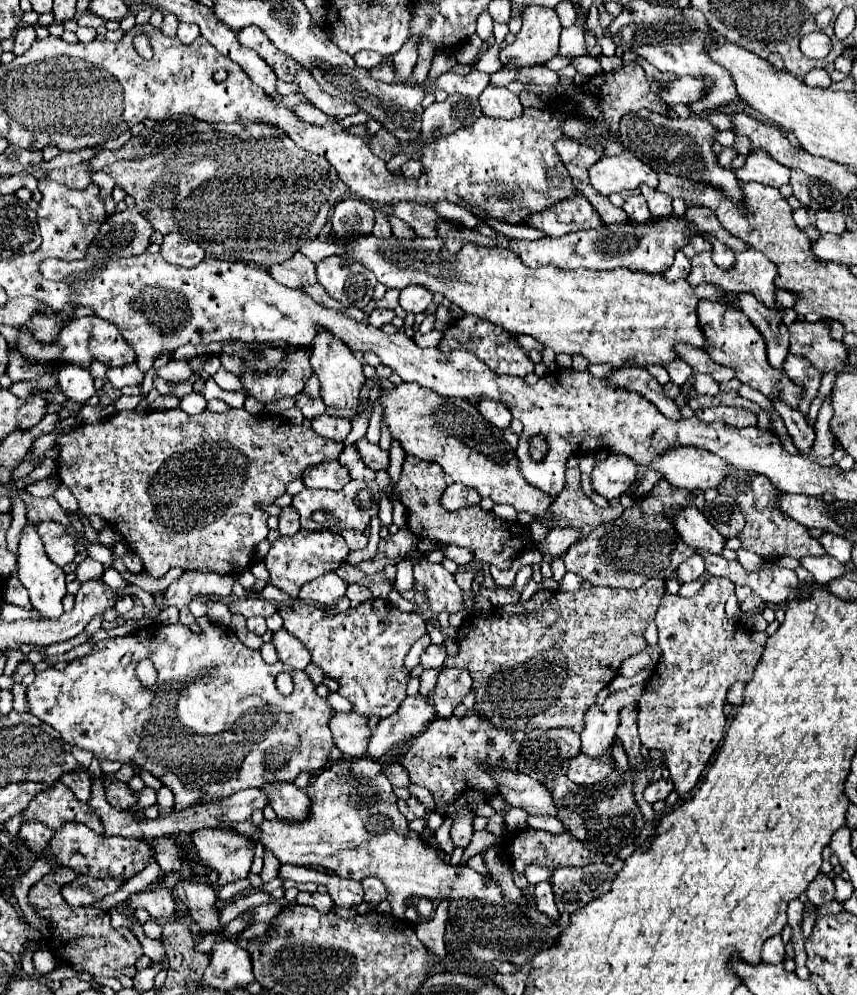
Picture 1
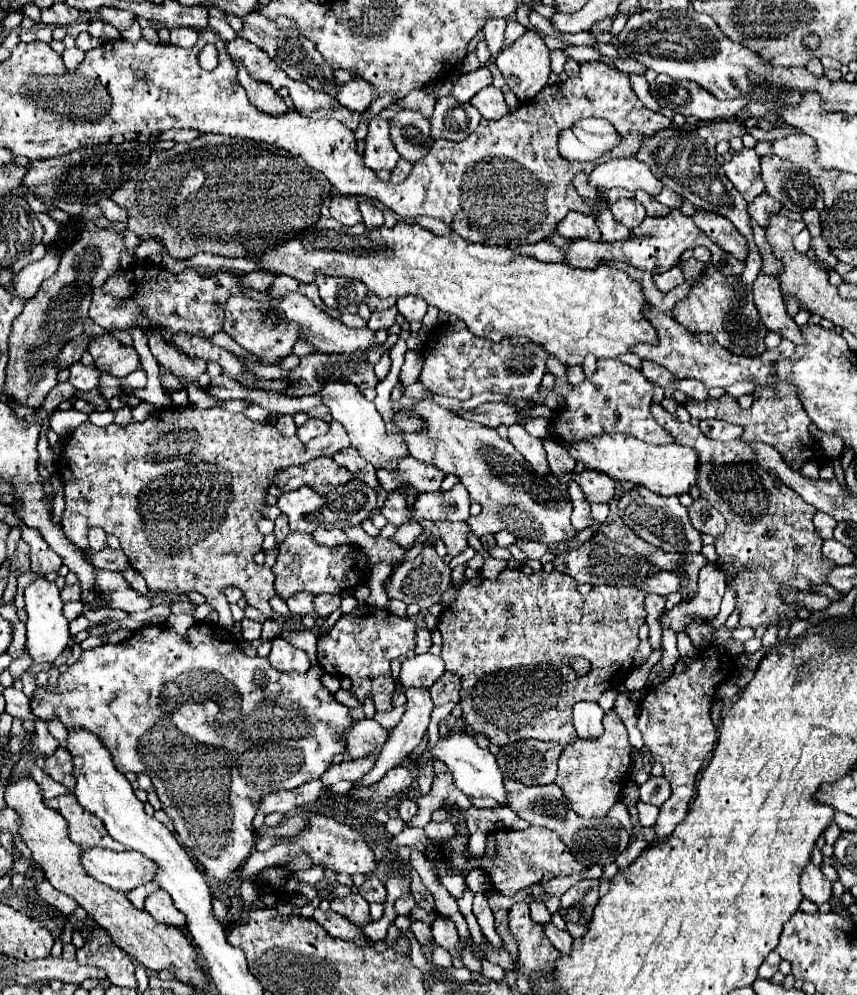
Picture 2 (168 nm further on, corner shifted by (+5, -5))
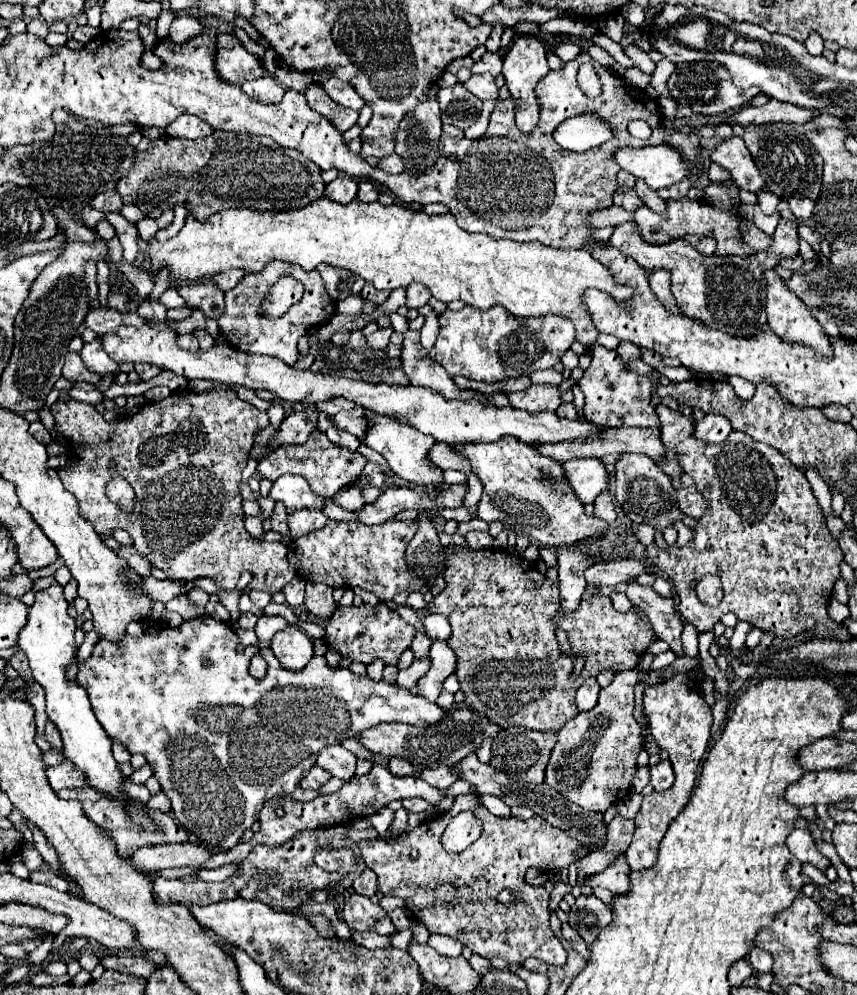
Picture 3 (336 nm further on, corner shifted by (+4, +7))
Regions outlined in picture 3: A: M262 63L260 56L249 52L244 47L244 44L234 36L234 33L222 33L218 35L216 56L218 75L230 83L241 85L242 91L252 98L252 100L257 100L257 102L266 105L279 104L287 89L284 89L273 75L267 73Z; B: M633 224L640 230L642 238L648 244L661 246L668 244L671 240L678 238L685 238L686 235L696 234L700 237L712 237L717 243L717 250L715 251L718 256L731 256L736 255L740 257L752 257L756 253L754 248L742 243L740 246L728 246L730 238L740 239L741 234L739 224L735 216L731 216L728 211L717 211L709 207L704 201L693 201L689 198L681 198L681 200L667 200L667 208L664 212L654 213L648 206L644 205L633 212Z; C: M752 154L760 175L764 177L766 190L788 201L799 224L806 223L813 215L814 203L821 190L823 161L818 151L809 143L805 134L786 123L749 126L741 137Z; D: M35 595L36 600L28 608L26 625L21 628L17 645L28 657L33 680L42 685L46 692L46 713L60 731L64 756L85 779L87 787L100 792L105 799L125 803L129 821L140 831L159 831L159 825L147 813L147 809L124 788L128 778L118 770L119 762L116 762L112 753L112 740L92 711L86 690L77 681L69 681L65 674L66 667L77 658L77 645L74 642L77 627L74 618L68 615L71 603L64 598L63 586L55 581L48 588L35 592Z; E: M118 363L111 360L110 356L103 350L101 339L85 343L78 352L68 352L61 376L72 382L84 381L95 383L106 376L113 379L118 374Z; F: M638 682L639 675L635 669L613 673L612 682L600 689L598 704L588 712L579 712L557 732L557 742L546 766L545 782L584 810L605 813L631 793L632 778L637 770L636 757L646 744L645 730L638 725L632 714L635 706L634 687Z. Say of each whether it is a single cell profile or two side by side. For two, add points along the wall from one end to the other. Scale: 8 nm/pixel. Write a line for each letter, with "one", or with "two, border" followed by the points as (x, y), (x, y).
A: two, border (267, 74), (256, 79), (243, 81), (240, 84)
B: one
C: two, border (787, 200), (793, 196), (807, 196), (814, 201)
D: one
E: two, border (79, 353), (81, 362), (90, 371), (101, 377)
F: one

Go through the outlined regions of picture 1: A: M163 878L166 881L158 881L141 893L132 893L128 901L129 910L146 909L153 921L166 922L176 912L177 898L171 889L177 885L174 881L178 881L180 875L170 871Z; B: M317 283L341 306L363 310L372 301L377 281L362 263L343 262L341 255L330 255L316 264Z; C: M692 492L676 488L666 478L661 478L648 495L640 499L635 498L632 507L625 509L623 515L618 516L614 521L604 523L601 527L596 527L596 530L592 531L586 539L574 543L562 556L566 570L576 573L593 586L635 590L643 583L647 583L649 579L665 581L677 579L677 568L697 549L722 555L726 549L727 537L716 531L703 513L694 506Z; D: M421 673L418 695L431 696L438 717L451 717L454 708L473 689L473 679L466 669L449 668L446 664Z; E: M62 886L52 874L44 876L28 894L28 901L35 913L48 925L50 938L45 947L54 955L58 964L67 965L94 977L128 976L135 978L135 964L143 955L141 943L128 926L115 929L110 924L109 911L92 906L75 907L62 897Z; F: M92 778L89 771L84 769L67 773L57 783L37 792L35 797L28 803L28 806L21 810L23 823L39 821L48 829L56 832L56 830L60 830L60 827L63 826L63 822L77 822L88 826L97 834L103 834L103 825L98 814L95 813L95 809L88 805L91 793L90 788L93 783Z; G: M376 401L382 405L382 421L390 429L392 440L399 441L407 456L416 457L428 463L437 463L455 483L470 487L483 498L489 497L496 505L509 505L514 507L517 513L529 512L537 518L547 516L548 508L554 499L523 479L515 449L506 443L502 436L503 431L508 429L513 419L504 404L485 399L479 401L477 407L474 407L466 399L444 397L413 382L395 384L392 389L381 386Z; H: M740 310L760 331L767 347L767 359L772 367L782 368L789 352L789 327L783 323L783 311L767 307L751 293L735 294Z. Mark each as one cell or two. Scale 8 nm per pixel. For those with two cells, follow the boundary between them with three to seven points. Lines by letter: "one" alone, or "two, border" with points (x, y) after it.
A: one
B: one
C: two, border (693, 506), (670, 508), (667, 512), (679, 536), (695, 551)
D: two, border (441, 668), (436, 682), (430, 695)
E: one
F: two, border (59, 779), (77, 798), (87, 804)
G: two, border (477, 407), (477, 410), (502, 432)
H: one

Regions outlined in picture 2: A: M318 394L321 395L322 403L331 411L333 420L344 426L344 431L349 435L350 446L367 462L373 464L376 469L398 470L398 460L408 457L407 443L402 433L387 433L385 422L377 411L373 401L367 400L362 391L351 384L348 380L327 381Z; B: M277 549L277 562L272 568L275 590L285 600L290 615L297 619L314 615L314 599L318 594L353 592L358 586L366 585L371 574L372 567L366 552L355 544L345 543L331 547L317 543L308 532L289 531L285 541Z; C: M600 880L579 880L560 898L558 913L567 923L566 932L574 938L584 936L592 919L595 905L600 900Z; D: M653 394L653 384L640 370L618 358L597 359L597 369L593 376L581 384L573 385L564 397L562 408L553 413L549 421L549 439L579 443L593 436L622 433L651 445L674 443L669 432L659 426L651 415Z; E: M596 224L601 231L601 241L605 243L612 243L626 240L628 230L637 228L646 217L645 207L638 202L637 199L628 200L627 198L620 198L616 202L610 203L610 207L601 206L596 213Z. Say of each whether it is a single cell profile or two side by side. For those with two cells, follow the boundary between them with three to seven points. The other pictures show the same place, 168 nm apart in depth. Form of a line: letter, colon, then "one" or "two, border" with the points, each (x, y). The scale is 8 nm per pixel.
A: one
B: two, border (315, 597), (308, 591), (302, 590), (290, 595), (286, 600)
C: one
D: one
E: two, border (609, 207), (611, 215), (627, 230)

